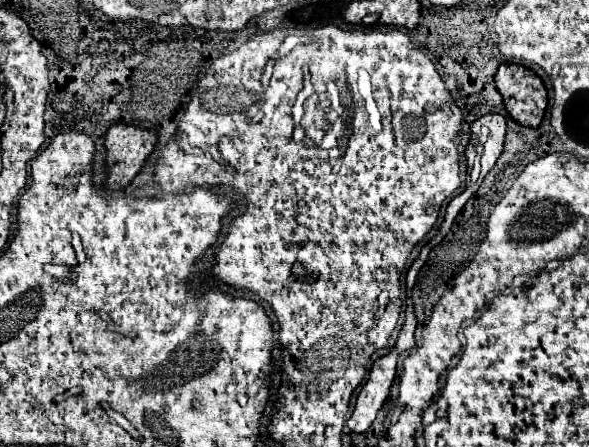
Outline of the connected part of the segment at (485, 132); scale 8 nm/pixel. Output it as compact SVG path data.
M486 114L478 118L478 140L482 142L482 176L492 170L496 164L502 144L504 144L504 134L506 134L506 118L500 114Z

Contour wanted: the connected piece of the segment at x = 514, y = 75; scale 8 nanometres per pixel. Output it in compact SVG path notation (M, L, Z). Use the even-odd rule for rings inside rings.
M502 64L494 76L494 84L514 122L530 128L540 126L548 98L542 80L532 70L520 64Z

